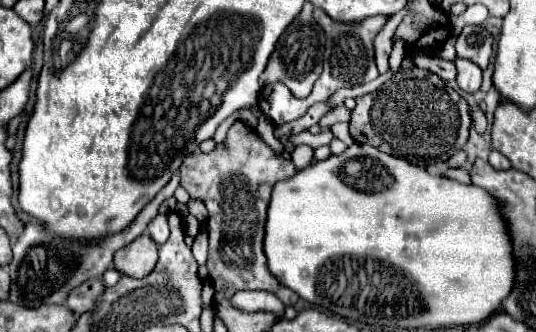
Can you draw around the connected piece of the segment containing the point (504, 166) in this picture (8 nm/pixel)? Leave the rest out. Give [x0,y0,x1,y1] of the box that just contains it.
[489,150,511,170]

